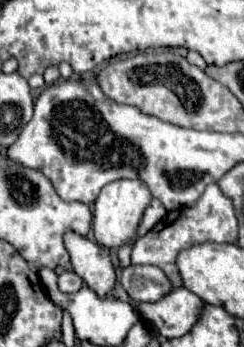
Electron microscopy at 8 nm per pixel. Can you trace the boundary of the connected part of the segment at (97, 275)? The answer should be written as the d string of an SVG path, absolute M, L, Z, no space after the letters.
M73 232L65 234L65 246L71 256L73 272L99 296L107 298L115 288L115 268L109 254L95 242L77 236Z

